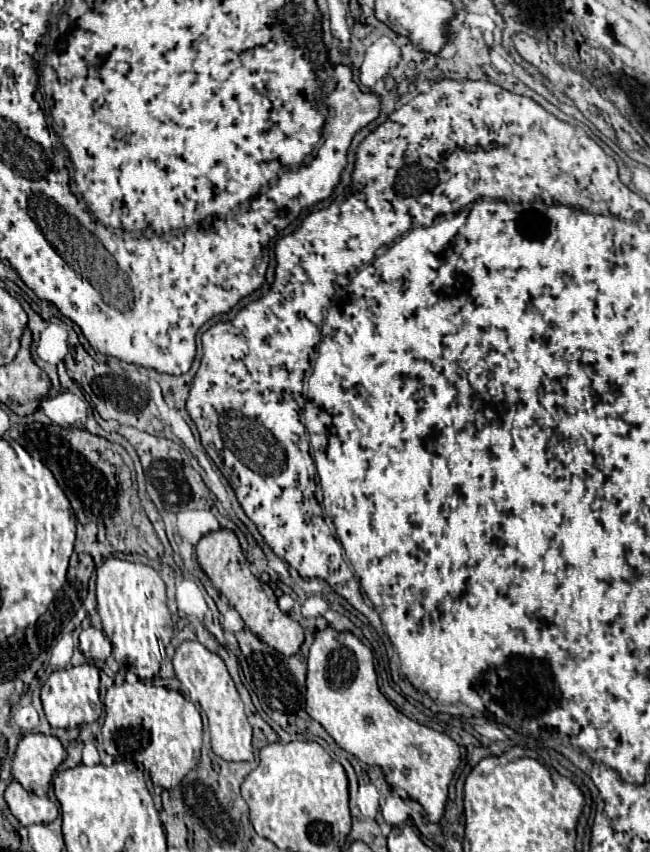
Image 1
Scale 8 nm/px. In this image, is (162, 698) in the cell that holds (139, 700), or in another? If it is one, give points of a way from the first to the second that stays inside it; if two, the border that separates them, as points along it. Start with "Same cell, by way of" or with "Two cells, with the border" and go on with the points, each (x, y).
Same cell, by way of (150, 701)

